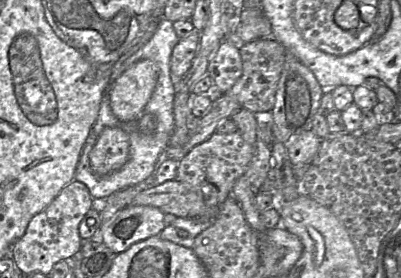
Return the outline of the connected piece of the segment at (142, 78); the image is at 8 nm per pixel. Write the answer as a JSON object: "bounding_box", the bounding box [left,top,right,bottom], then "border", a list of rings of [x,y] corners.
{"bounding_box":[109,59,158,123],"border":[[[145,59],[112,81],[109,102],[113,115],[123,123],[136,123],[153,94],[158,76],[157,64]]]}

